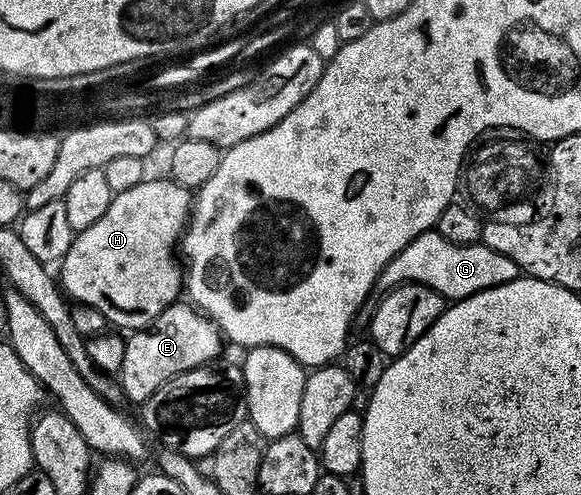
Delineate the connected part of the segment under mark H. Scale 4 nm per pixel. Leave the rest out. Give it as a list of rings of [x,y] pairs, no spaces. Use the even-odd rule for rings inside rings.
[[[146,178],[132,190],[116,193],[111,206],[107,206],[107,214],[103,214],[95,226],[87,226],[87,230],[76,233],[67,254],[59,262],[59,284],[64,295],[70,301],[99,310],[117,330],[145,329],[163,314],[163,310],[176,303],[183,292],[179,245],[191,215],[191,192],[172,178],[164,179]]]

